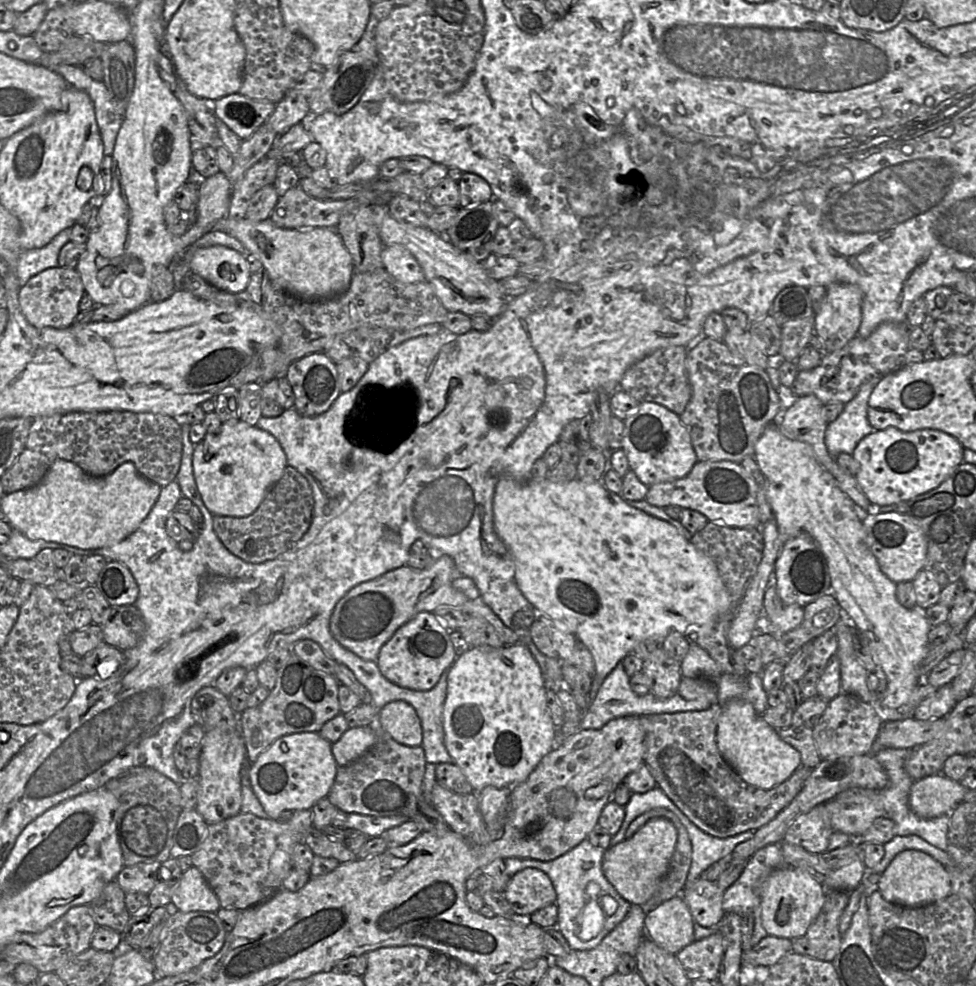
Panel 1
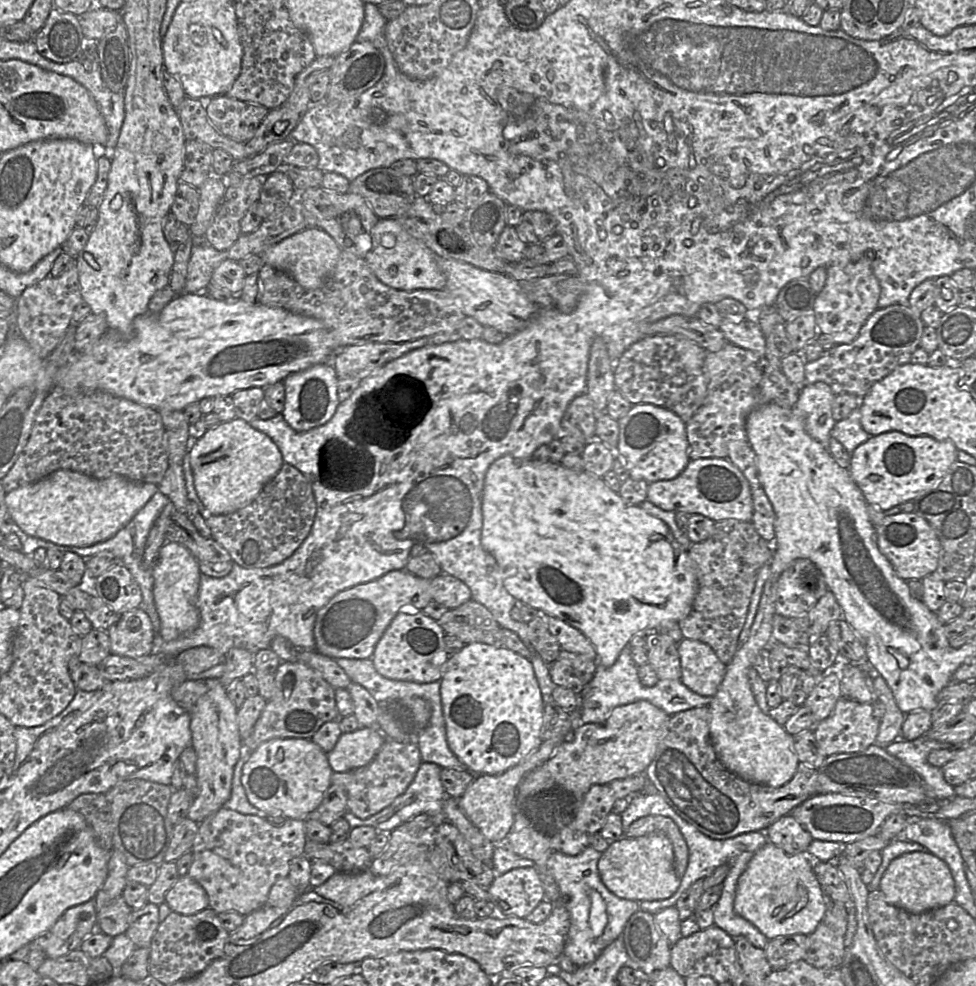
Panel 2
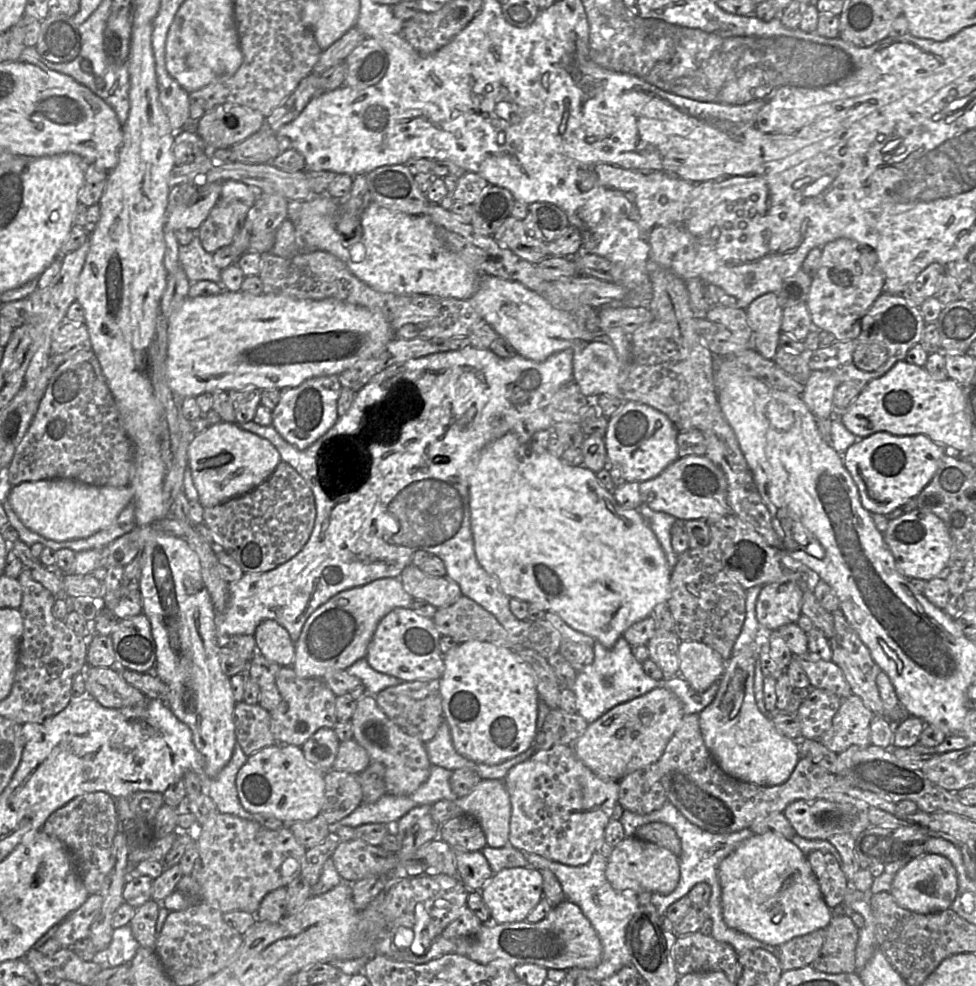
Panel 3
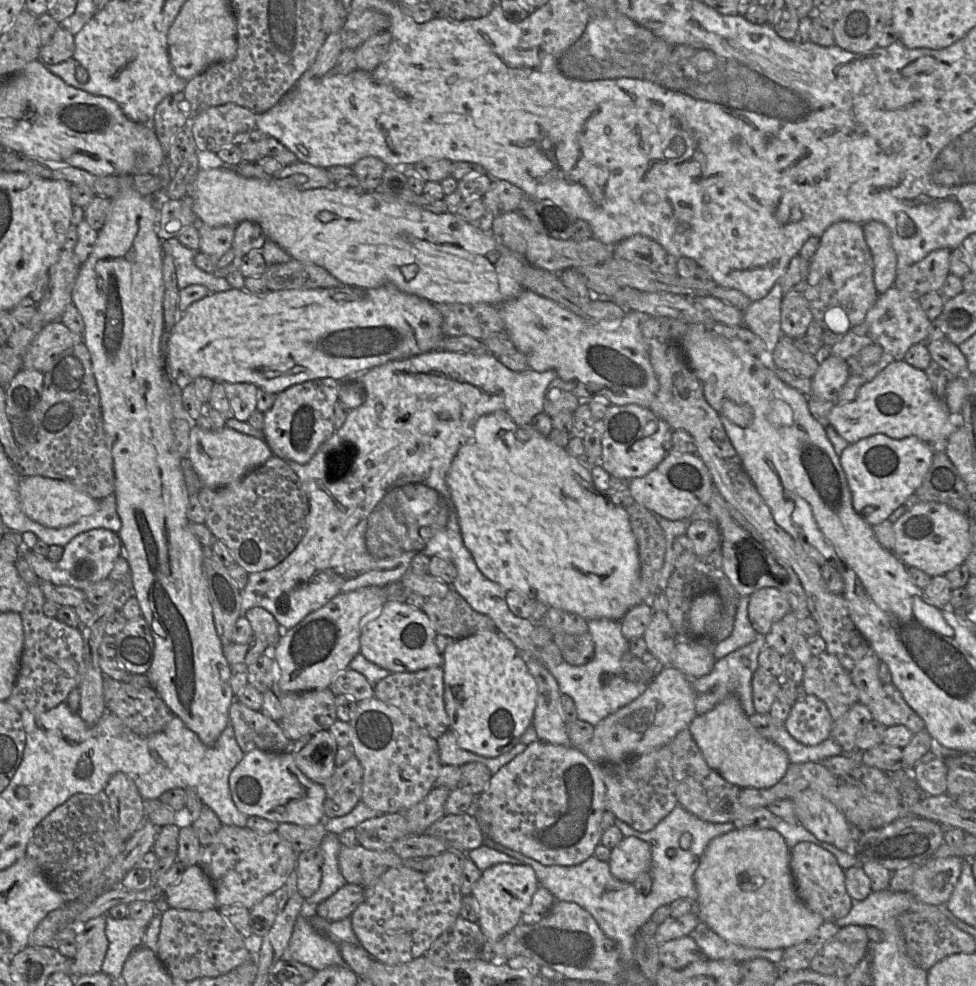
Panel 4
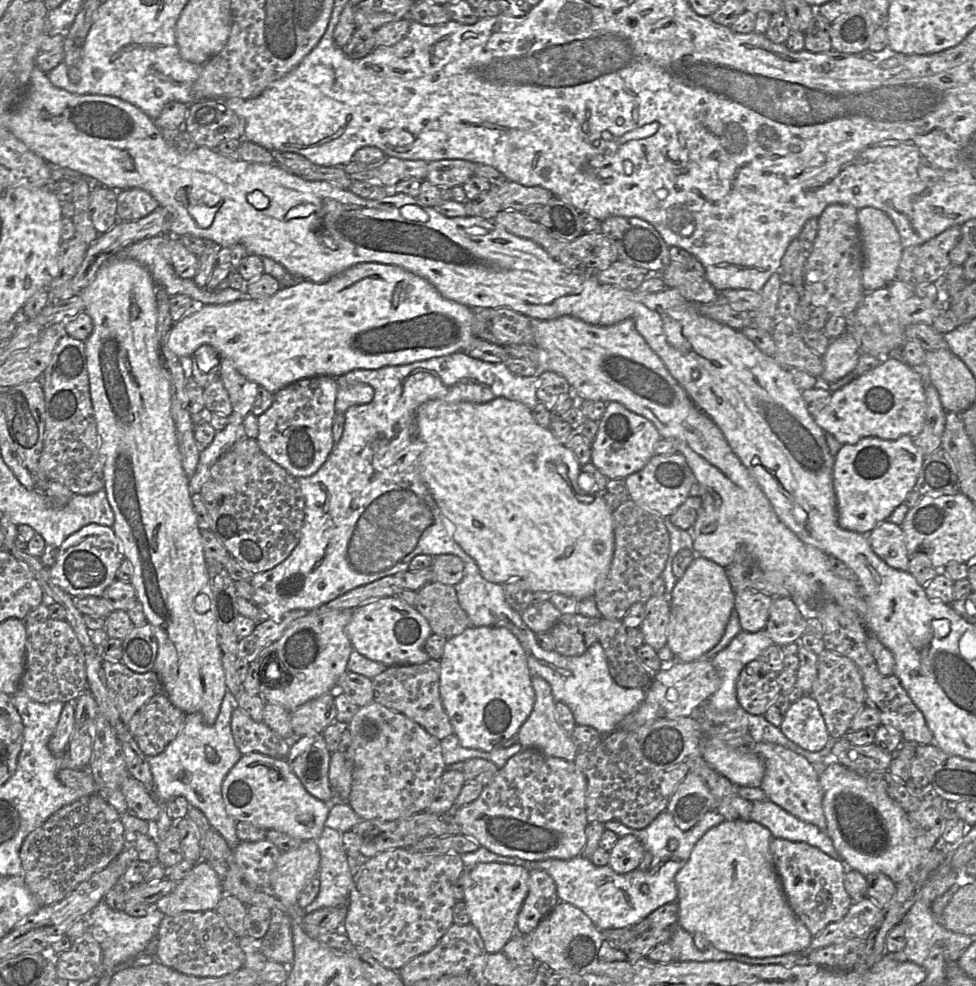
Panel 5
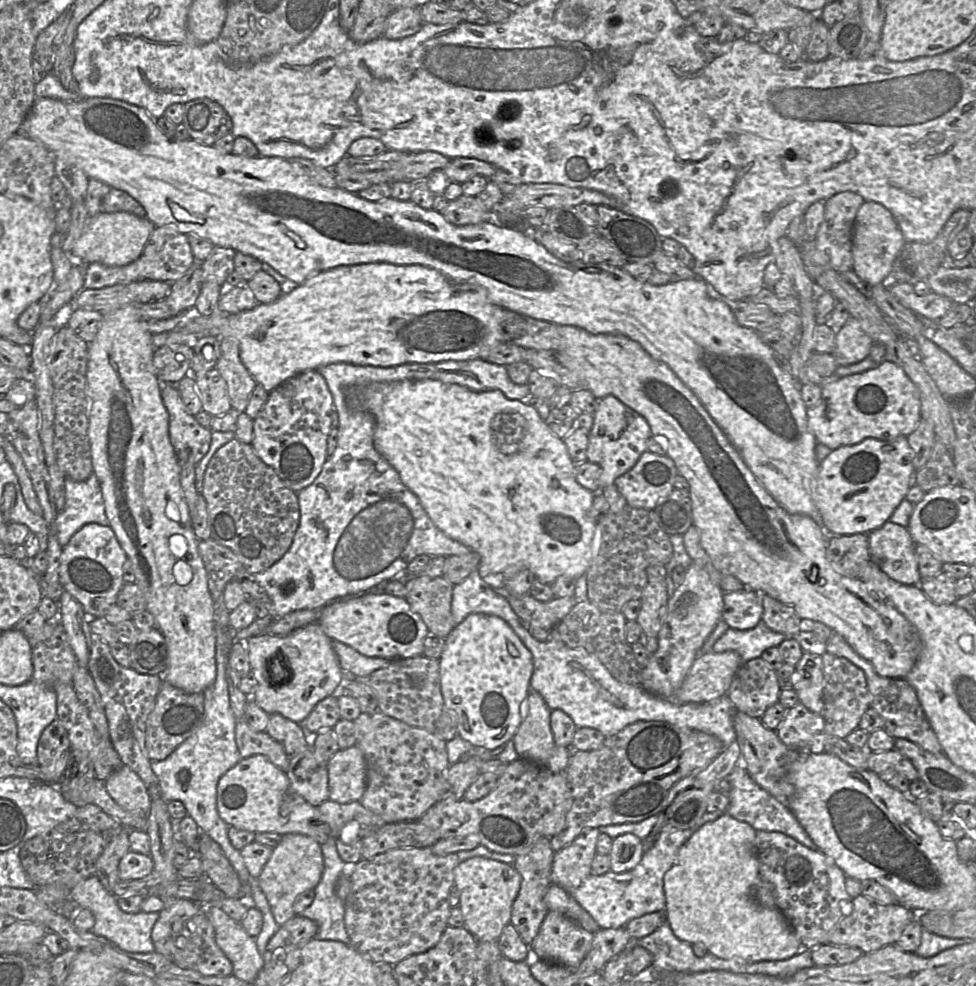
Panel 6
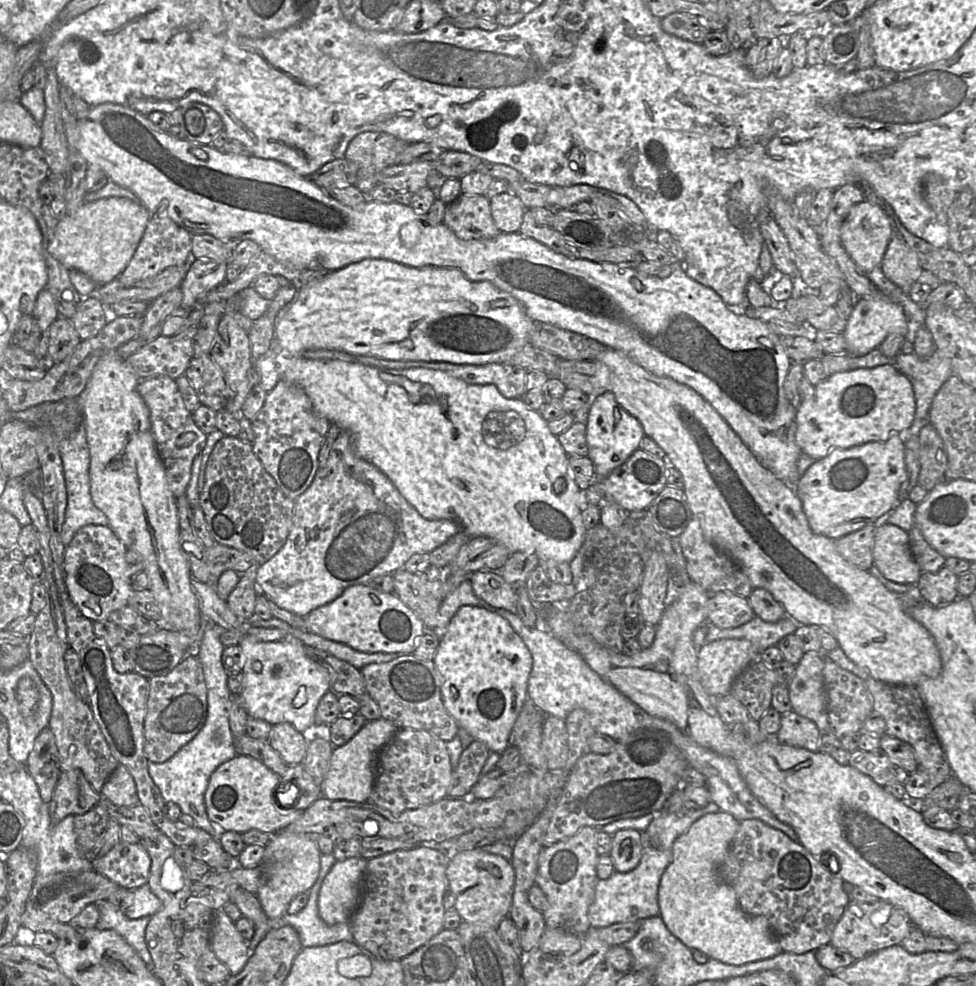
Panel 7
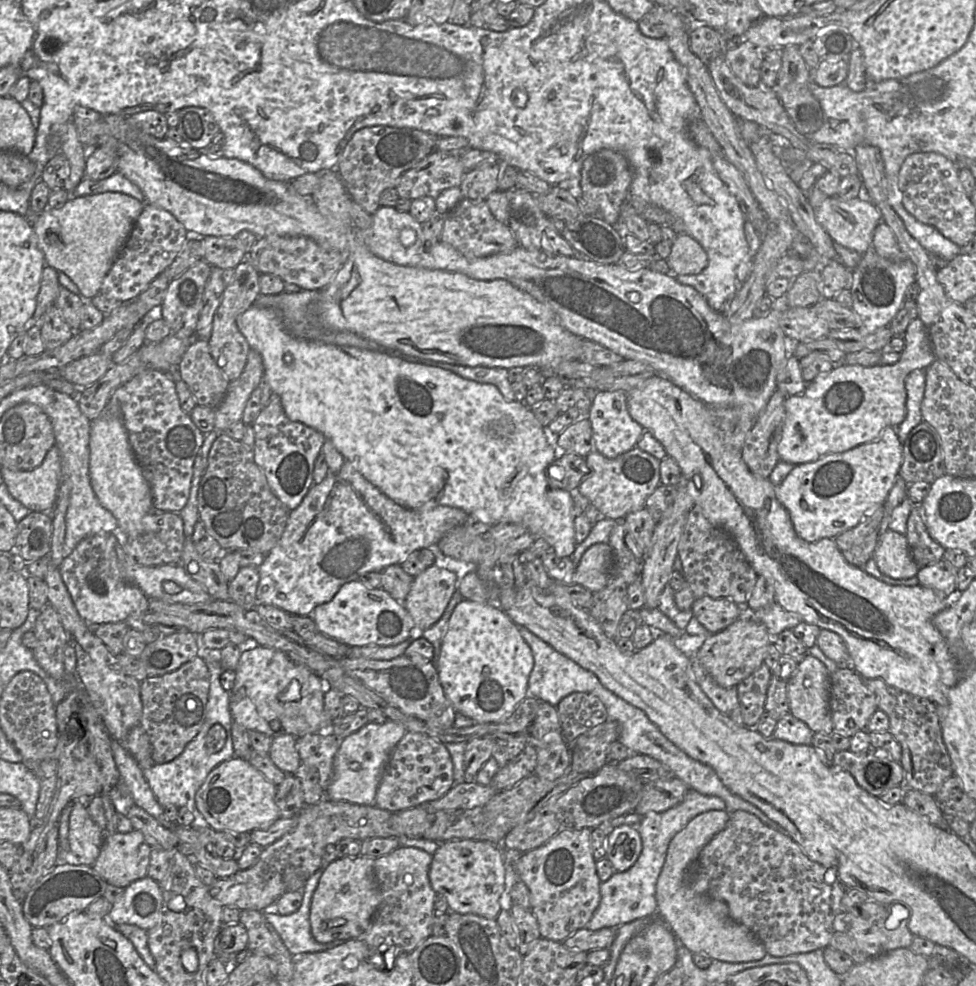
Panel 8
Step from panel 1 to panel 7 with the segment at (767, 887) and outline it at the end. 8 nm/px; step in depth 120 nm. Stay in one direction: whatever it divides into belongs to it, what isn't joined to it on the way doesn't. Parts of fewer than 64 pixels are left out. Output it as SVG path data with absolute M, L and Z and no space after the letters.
M723 811L697 819L687 832L674 841L672 861L663 872L658 887L659 916L668 930L691 950L700 950L711 959L731 965L764 960L783 952L768 919L763 915L746 914L739 906L734 889L719 876L719 867L738 828L739 821Z

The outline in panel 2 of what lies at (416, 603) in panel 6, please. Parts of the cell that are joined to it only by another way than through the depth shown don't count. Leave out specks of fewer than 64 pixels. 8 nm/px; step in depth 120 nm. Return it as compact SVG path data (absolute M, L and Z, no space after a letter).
M473 599L466 601L457 608L448 610L437 622L445 634L456 636L464 644L479 642L494 647L504 647L502 627L484 605Z

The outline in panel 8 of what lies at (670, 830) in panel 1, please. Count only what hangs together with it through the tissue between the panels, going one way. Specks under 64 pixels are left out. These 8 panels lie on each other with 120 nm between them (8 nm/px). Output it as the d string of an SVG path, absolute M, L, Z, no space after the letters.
M622 824L607 830L605 857L616 872L628 870L641 853L641 837L635 826Z

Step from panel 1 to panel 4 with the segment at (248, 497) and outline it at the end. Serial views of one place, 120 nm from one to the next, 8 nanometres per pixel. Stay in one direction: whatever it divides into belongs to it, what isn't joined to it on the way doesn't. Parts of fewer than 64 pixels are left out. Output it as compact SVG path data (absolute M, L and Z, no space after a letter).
M192 424L190 429L188 462L199 477L202 486L207 488L216 489L229 485L263 465L273 455L264 439L240 433L226 426L206 431Z

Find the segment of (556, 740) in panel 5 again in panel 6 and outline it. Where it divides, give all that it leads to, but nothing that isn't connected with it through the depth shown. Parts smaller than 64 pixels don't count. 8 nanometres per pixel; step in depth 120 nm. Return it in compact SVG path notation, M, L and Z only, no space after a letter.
M531 689L527 698L527 713L512 741L520 758L531 760L554 773L564 772L572 750L554 742L550 727L551 709L542 695Z

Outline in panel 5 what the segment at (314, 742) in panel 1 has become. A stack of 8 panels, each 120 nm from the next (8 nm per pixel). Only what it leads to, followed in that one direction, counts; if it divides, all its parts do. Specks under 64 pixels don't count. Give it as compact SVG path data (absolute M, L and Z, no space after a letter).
M261 753L243 755L222 784L226 810L239 822L277 830L302 841L317 840L325 828L330 803L312 796L285 759Z

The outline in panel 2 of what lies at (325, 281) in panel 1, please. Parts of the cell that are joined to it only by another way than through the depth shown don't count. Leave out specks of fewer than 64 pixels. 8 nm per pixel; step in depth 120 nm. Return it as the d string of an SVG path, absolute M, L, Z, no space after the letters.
M309 227L299 231L263 252L262 259L274 268L289 274L306 289L320 288L332 273L342 249L324 230Z

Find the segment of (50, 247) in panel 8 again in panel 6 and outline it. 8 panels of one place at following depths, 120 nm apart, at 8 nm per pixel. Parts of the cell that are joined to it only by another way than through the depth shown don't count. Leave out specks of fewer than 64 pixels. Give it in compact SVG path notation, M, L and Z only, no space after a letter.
M100 212L93 217L88 215L83 233L71 251L71 257L83 264L125 266L140 257L154 229L155 225L148 218L128 212Z

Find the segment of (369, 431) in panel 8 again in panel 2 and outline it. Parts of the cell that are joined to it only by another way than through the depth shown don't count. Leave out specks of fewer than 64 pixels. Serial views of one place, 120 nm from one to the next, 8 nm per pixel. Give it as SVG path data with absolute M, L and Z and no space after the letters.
M504 455L495 460L487 470L481 498L482 531L481 545L497 561L504 572L504 587L516 600L555 616L586 635L597 652L597 663L612 666L622 649L629 646L632 636L646 628L657 628L666 620L680 621L691 611L698 583L693 571L693 562L688 551L674 538L668 525L661 519L644 511L639 505L626 504L619 494L613 491L602 477L586 471L574 471L548 461L535 463L532 459L521 461L512 455Z

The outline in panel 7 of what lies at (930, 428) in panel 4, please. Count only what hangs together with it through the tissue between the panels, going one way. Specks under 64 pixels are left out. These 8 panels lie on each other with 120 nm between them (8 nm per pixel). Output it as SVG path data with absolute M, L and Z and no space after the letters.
M892 365L859 368L838 372L815 386L813 398L802 401L797 408L795 441L802 451L814 460L820 460L835 449L849 449L868 442L886 442L892 435L909 429L914 421L916 401L908 377Z

